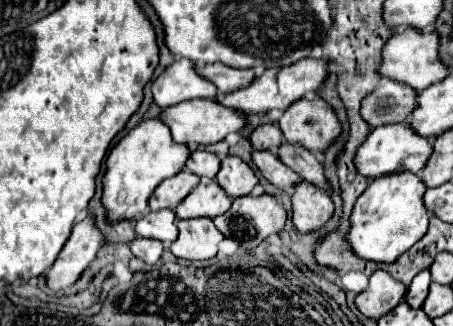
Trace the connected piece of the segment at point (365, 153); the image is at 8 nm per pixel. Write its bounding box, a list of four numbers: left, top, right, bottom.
[353,124,431,178]

